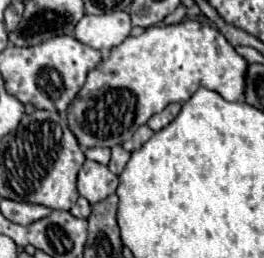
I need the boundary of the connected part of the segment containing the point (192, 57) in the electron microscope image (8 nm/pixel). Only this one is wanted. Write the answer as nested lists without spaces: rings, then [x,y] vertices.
[[[185,20],[171,26],[149,26],[141,36],[129,36],[123,44],[111,48],[109,56],[87,74],[83,88],[67,108],[67,124],[75,134],[81,150],[93,146],[113,148],[127,138],[131,140],[133,132],[153,114],[161,112],[167,104],[189,100],[197,88],[209,88],[231,102],[243,100],[243,64],[247,62],[235,52],[235,48],[225,40],[225,36],[207,22]]]

